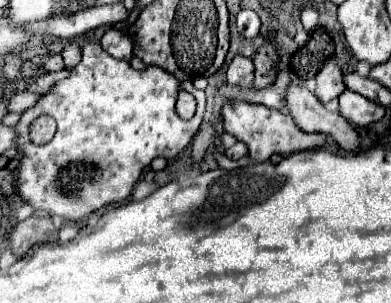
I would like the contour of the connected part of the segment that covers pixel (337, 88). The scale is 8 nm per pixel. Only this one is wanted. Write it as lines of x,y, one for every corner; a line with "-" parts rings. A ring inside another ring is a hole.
336,58
326,60
314,80
316,80
316,96
320,102
338,98
346,90
344,74
342,74
342,68

